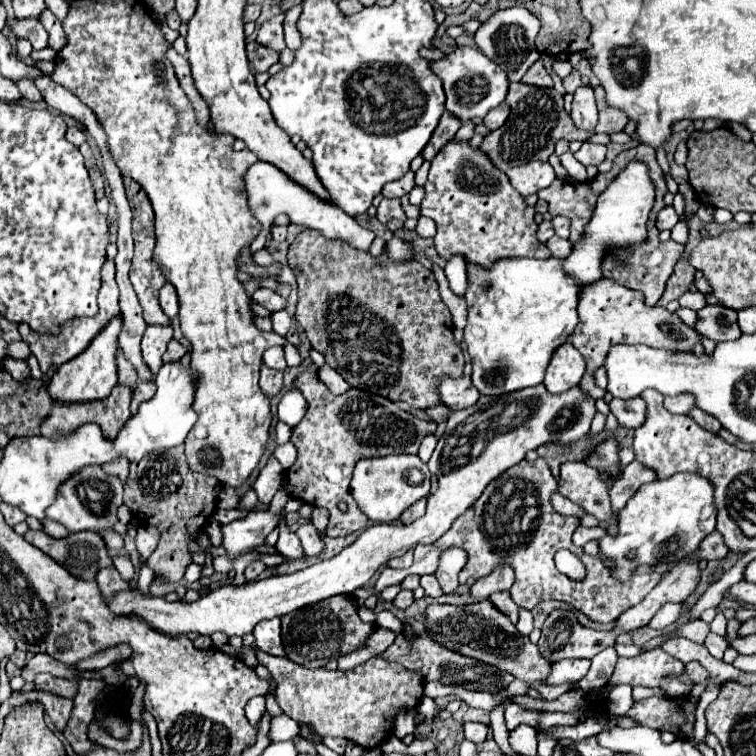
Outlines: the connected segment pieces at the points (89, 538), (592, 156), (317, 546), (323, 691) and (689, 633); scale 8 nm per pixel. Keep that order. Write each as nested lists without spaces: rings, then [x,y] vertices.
[[[29,530],[23,538],[81,580],[95,580],[97,570],[113,566],[103,538],[93,532],[75,532],[63,540],[55,540],[43,530]]]
[[[583,142],[581,150],[575,152],[575,158],[583,164],[583,166],[589,166],[589,164],[599,164],[605,160],[605,146],[603,144],[591,144],[591,142]]]
[[[305,522],[299,526],[299,530],[295,532],[303,544],[303,550],[307,556],[317,556],[321,550],[323,550],[323,542],[321,542],[321,536],[317,534],[315,526],[311,522]]]
[[[257,650],[257,660],[277,682],[277,702],[281,710],[297,722],[313,724],[319,736],[339,736],[359,746],[373,748],[381,744],[393,728],[393,718],[401,706],[417,706],[426,683],[421,672],[405,670],[383,658],[371,658],[349,672],[307,670],[285,656],[271,656]]]
[[[693,620],[693,622],[685,624],[683,630],[681,630],[681,636],[683,638],[689,638],[689,640],[699,642],[699,644],[705,642],[707,634],[709,634],[709,624],[705,624],[703,620]]]

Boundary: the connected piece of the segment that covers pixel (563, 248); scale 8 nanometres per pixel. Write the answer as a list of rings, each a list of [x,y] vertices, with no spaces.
[[[553,236],[553,238],[549,238],[551,242],[547,244],[545,242],[545,246],[551,250],[551,254],[555,256],[555,258],[565,258],[565,256],[569,256],[569,252],[571,252],[571,242],[569,240],[563,240],[563,238],[559,238],[559,236]]]

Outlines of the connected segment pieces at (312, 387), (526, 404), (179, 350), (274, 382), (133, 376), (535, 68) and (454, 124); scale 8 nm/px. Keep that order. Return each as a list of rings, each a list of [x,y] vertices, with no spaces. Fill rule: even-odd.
[[[311,364],[295,378],[295,386],[307,398],[309,410],[291,432],[291,442],[297,448],[297,460],[285,474],[285,492],[287,496],[293,496],[305,504],[329,510],[329,526],[325,530],[327,536],[347,536],[355,530],[361,530],[369,522],[349,492],[355,464],[361,458],[371,456],[417,454],[421,440],[427,434],[433,434],[437,424],[419,420],[417,416],[401,410],[389,398],[369,394],[359,388],[351,388],[337,396],[319,380],[315,364]],[[339,502],[347,504],[345,512],[339,508]]]
[[[543,384],[533,386],[533,388],[525,388],[525,390],[515,390],[513,394],[501,394],[497,398],[493,396],[481,396],[477,400],[477,404],[465,408],[465,410],[457,410],[449,416],[447,424],[445,424],[445,432],[437,442],[437,448],[431,456],[431,460],[427,462],[429,470],[433,474],[437,474],[439,478],[439,488],[437,492],[429,498],[427,502],[427,512],[423,518],[415,520],[413,524],[375,524],[371,528],[367,528],[351,546],[347,546],[341,554],[323,560],[319,564],[313,564],[305,570],[293,572],[293,574],[285,574],[285,576],[271,576],[267,580],[257,580],[253,584],[241,584],[241,586],[223,586],[217,590],[211,590],[209,594],[201,596],[197,602],[185,602],[185,600],[177,600],[177,602],[167,602],[163,598],[155,598],[155,596],[143,596],[141,592],[123,592],[117,594],[115,598],[107,600],[109,608],[115,614],[137,614],[141,618],[145,618],[155,630],[163,632],[163,634],[171,634],[171,636],[183,636],[183,634],[205,634],[211,636],[213,632],[221,630],[227,636],[245,636],[251,634],[251,630],[255,628],[255,624],[259,620],[265,618],[273,618],[273,616],[283,616],[289,614],[297,608],[303,608],[307,604],[313,604],[317,600],[325,600],[329,596],[337,596],[337,594],[353,594],[355,590],[363,588],[371,576],[375,574],[375,570],[383,564],[387,564],[391,558],[405,554],[407,550],[413,550],[419,544],[433,544],[437,542],[447,530],[449,526],[469,508],[473,506],[473,502],[481,496],[481,492],[485,490],[485,486],[495,480],[497,476],[501,476],[507,468],[515,466],[517,462],[521,462],[525,458],[525,454],[529,450],[537,450],[543,444],[573,444],[579,438],[583,438],[589,432],[591,420],[595,416],[597,408],[593,398],[589,398],[589,394],[585,394],[579,386],[561,392],[561,394],[549,394],[549,390],[545,390]]]
[[[171,340],[169,346],[167,346],[167,352],[163,354],[163,362],[173,362],[173,360],[179,360],[183,354],[185,354],[185,346],[181,346],[177,340]]]
[[[261,364],[261,390],[267,394],[267,396],[273,396],[281,390],[283,386],[283,372],[279,370],[273,370],[265,364]]]
[[[121,350],[117,352],[117,368],[119,368],[119,382],[121,384],[127,384],[127,386],[131,386],[131,388],[135,388],[137,386],[137,372],[135,372],[135,368],[123,358],[123,354],[121,354]]]
[[[537,60],[537,62],[525,72],[525,76],[521,78],[521,82],[533,84],[533,86],[545,86],[545,88],[551,88],[551,86],[553,86],[553,78],[551,78],[551,74],[545,70],[545,66],[543,66],[541,60]]]
[[[445,112],[439,126],[433,132],[433,138],[429,140],[429,144],[423,150],[423,158],[425,160],[433,160],[437,156],[437,152],[455,138],[455,132],[461,128],[461,122],[457,122],[457,118],[453,118],[453,114]]]

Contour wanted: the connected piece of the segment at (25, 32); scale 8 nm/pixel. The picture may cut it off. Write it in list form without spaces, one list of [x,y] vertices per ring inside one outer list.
[[[13,18],[13,22],[11,22],[11,32],[13,32],[17,38],[29,40],[35,50],[41,50],[41,48],[47,46],[45,28],[43,28],[41,22],[35,20],[35,18]]]

